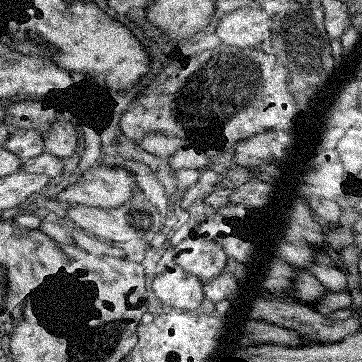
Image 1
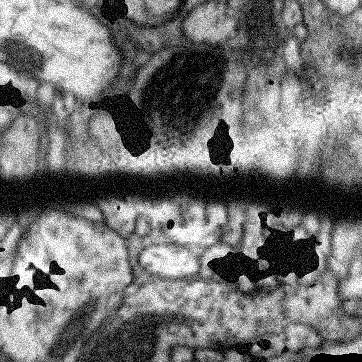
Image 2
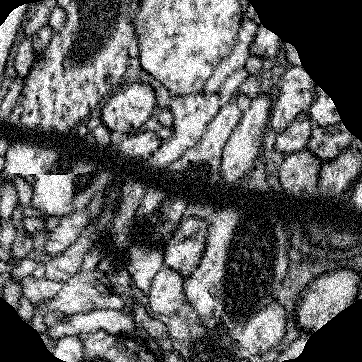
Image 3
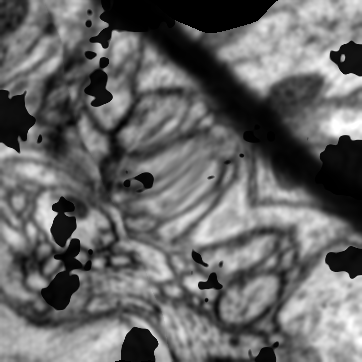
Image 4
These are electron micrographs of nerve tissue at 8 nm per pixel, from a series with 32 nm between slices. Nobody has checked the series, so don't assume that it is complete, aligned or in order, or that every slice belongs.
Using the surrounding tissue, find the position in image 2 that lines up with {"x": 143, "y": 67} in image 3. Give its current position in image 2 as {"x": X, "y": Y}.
{"x": 131, "y": 276}

